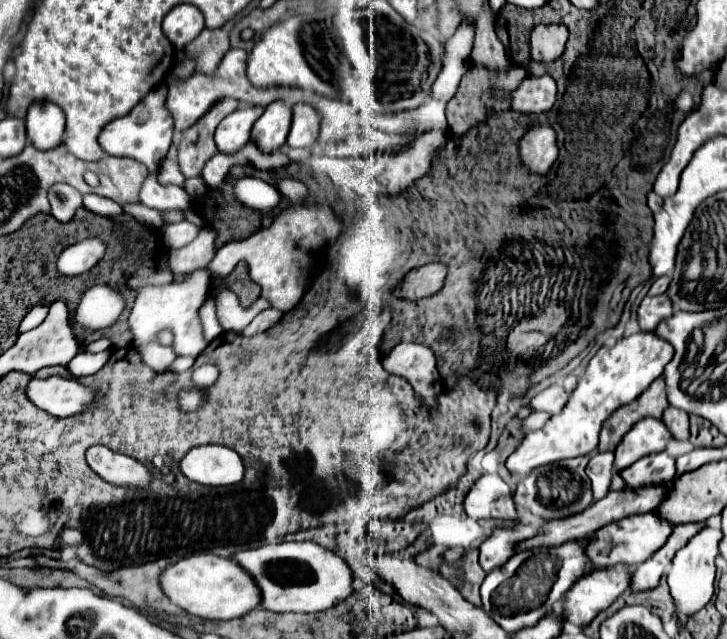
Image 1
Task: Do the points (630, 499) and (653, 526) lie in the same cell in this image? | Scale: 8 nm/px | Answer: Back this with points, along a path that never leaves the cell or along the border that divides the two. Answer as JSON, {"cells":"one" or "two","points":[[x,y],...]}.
{"cells":"two","points":[[589,539],[589,537],[592,537],[592,534],[596,533],[596,530],[612,522],[628,518],[628,516],[654,511]]}

